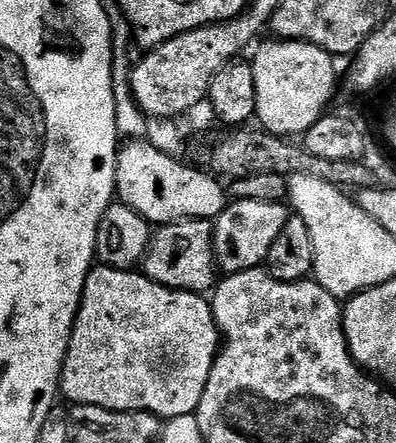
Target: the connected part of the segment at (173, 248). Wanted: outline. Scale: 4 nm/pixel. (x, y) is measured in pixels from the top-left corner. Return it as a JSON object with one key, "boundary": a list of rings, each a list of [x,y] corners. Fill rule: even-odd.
{"boundary":[[[191,219],[171,221],[169,225],[157,226],[146,249],[144,272],[156,283],[169,289],[183,289],[199,295],[213,290],[216,285],[213,224],[210,221]]]}

